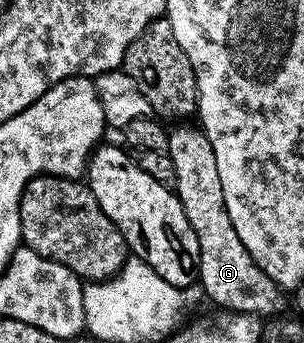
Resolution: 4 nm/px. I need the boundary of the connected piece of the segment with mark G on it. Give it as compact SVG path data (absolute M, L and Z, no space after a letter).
M180 122L173 127L176 129L168 136L166 151L174 162L176 197L182 202L182 210L186 210L186 218L198 238L199 287L202 292L204 287L205 294L214 303L229 308L229 313L261 318L279 317L283 313L280 311L284 308L285 293L256 265L254 258L250 258L246 246L242 246L242 238L238 238L222 198L222 178L218 178L218 161L214 158L214 150L206 134L199 127L191 128L190 125Z

